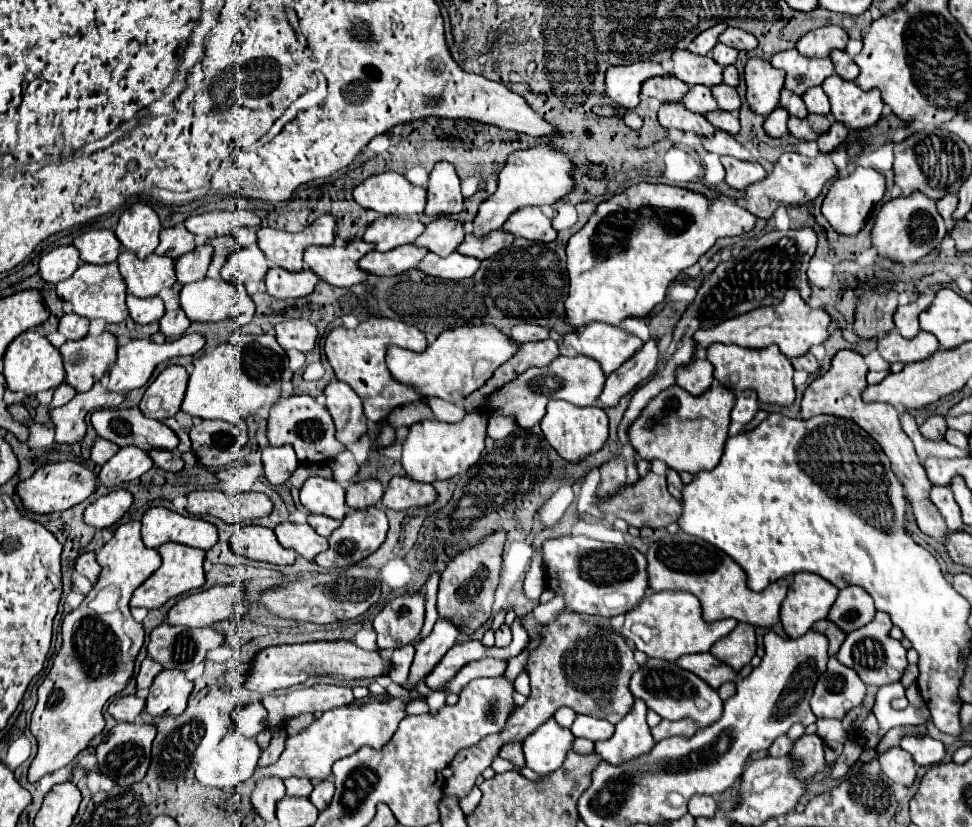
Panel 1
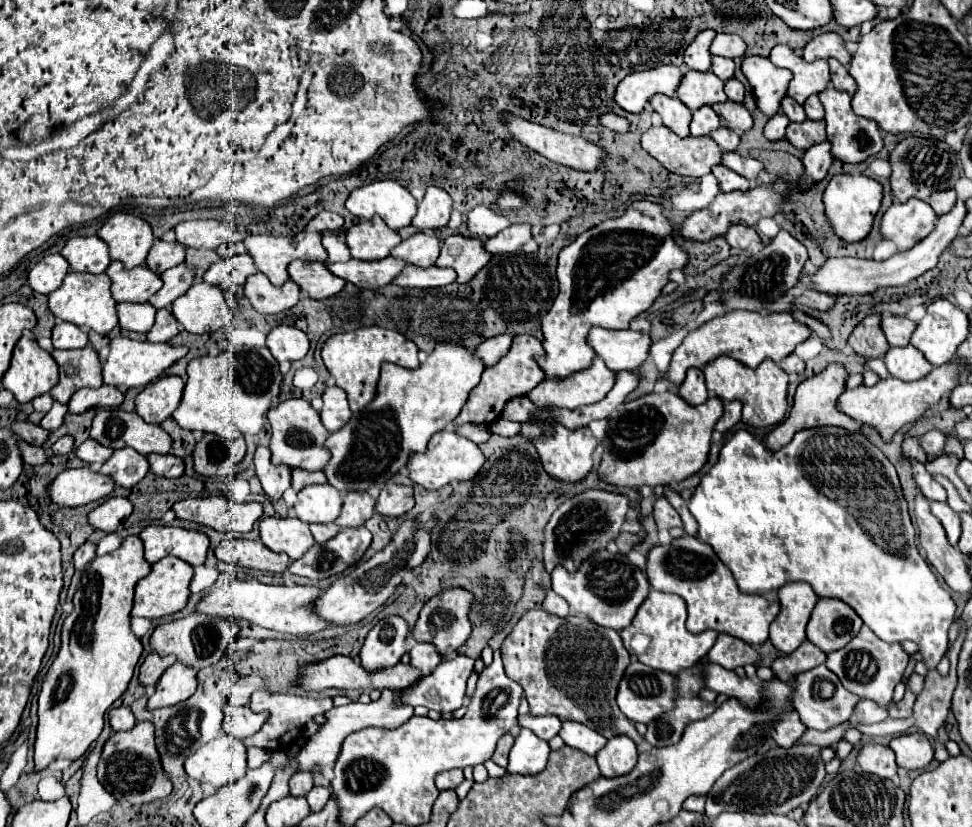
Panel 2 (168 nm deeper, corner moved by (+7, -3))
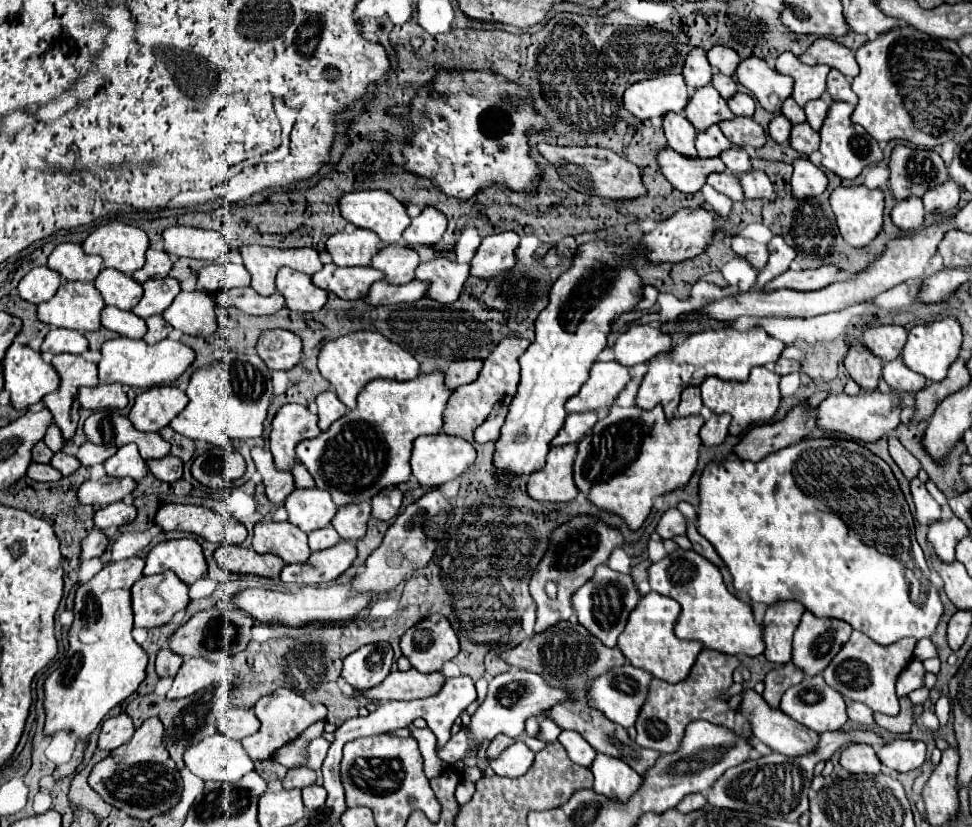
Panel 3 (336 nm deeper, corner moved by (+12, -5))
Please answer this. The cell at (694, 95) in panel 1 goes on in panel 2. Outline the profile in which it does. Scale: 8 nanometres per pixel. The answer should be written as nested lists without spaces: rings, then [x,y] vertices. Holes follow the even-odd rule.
[[[704,105],[696,111],[692,111],[692,121],[690,121],[690,133],[692,135],[708,135],[710,131],[714,131],[716,127],[720,127],[720,119],[718,115],[712,111],[710,105]]]

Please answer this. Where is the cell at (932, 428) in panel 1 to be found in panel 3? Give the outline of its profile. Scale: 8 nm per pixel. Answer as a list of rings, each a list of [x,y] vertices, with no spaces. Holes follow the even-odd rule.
[[[889,437],[889,453],[893,457],[893,461],[899,465],[899,469],[903,471],[903,475],[911,481],[917,477],[919,469],[921,469],[921,463],[899,443],[899,439],[895,437]]]

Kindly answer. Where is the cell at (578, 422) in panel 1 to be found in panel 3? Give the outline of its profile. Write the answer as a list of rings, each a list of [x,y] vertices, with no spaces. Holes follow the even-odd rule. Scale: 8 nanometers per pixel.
[[[577,445],[553,447],[547,455],[547,465],[527,477],[527,493],[535,501],[573,501],[577,497],[575,483],[571,481],[571,461],[575,459]]]

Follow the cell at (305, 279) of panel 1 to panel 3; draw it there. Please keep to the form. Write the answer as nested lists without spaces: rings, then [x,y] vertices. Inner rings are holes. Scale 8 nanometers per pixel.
[[[243,287],[243,289],[229,289],[227,295],[233,307],[249,315],[273,315],[279,309],[283,309],[283,297],[279,297],[279,293],[273,293],[269,297],[259,297],[251,287]]]

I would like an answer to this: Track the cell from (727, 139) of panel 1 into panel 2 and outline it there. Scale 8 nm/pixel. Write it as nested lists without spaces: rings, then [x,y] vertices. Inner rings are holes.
[[[724,151],[722,153],[722,165],[726,165],[726,167],[730,167],[732,171],[736,171],[738,175],[744,175],[746,179],[756,179],[758,177],[758,173],[764,169],[760,163],[758,163],[758,159],[754,159],[754,157],[744,157],[744,155],[740,155],[738,151]]]

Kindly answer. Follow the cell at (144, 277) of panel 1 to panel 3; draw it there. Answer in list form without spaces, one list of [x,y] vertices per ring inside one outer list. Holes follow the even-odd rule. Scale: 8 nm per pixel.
[[[103,269],[95,279],[95,287],[103,295],[105,305],[121,311],[131,311],[143,295],[143,287],[133,277],[115,269]]]

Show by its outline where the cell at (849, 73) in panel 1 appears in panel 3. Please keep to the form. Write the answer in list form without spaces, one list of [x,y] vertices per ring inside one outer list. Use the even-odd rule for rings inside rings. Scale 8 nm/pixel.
[[[831,69],[827,77],[827,93],[833,101],[845,101],[849,105],[857,105],[857,95],[851,89],[851,81],[843,77],[837,69]]]

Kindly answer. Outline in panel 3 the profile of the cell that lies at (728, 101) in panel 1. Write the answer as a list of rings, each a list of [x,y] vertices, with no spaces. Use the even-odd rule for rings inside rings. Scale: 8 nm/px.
[[[735,117],[731,121],[725,121],[719,125],[723,135],[739,147],[753,147],[759,149],[765,145],[765,129],[747,117]]]

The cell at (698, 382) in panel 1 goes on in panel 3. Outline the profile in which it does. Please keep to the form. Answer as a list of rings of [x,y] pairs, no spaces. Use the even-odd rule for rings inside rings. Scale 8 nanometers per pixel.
[[[687,387],[681,395],[681,403],[677,409],[679,417],[689,417],[689,415],[699,415],[701,413],[701,391],[699,387]]]

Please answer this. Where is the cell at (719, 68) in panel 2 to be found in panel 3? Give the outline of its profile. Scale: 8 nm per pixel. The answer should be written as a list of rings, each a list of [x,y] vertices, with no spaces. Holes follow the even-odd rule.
[[[713,73],[713,87],[719,91],[723,99],[731,99],[737,93],[737,83],[733,77],[727,77],[723,73]]]

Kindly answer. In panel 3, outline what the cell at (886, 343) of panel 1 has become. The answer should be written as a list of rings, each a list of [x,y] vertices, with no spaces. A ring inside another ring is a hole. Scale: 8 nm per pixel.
[[[901,357],[883,365],[883,379],[891,389],[901,391],[901,393],[917,393],[927,385],[927,379],[919,377],[919,373],[915,373],[911,369],[907,369],[903,365]]]

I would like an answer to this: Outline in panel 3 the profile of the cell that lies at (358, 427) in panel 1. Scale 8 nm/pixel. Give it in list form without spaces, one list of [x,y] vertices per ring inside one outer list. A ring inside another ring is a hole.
[[[323,391],[317,395],[317,407],[319,407],[319,429],[325,431],[333,421],[343,417],[347,413],[347,407],[337,399],[333,391]]]

